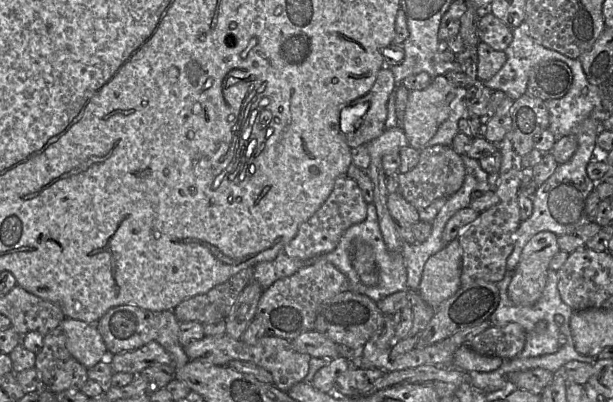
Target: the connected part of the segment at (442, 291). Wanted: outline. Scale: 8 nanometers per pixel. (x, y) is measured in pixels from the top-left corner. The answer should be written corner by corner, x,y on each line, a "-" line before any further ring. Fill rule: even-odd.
456,238
427,260
418,292
434,309
459,290
462,257
463,249

